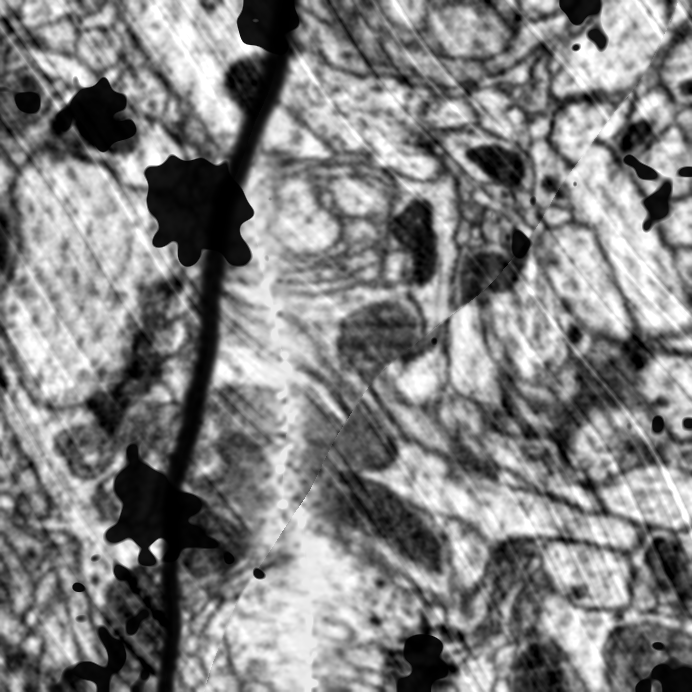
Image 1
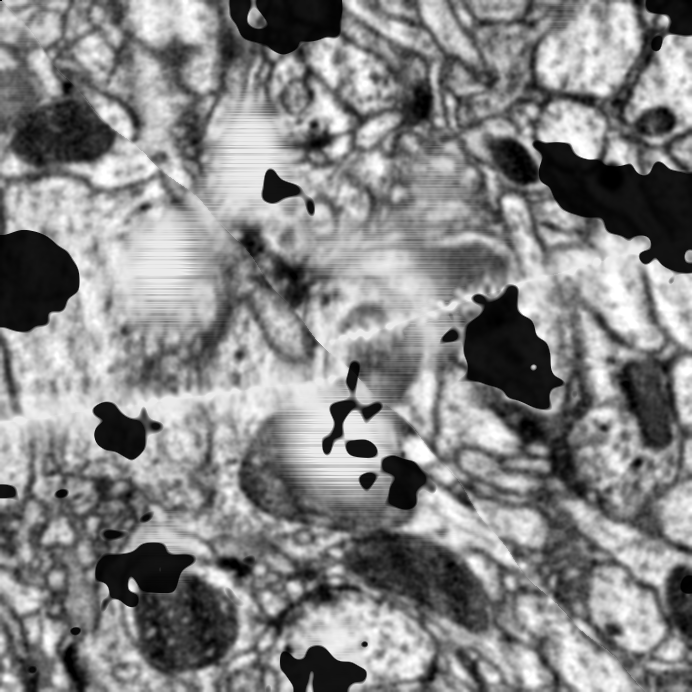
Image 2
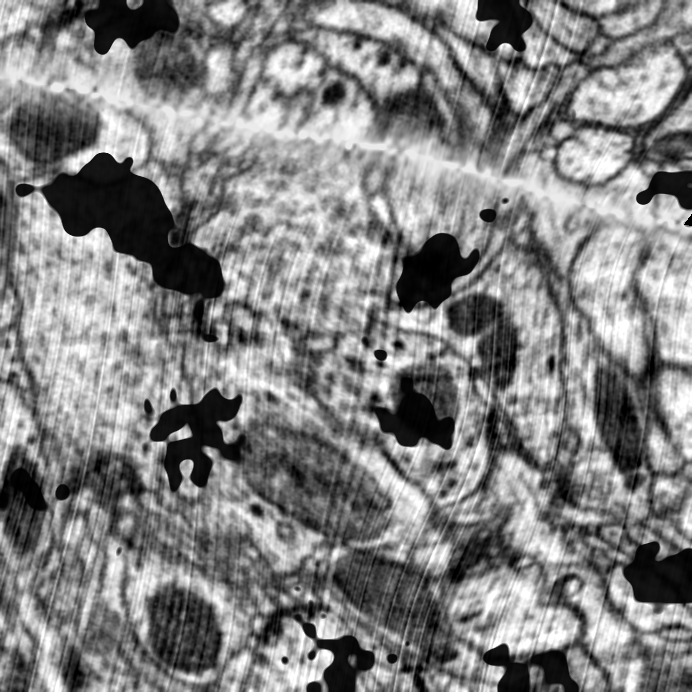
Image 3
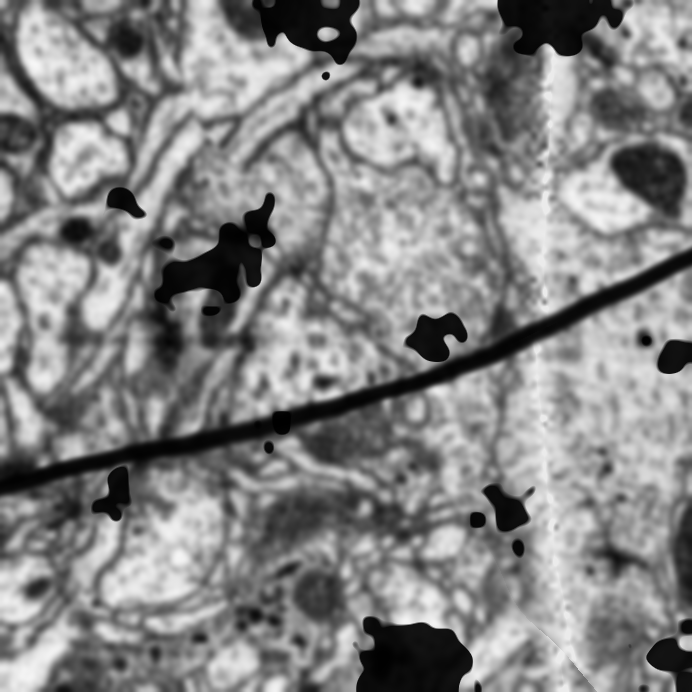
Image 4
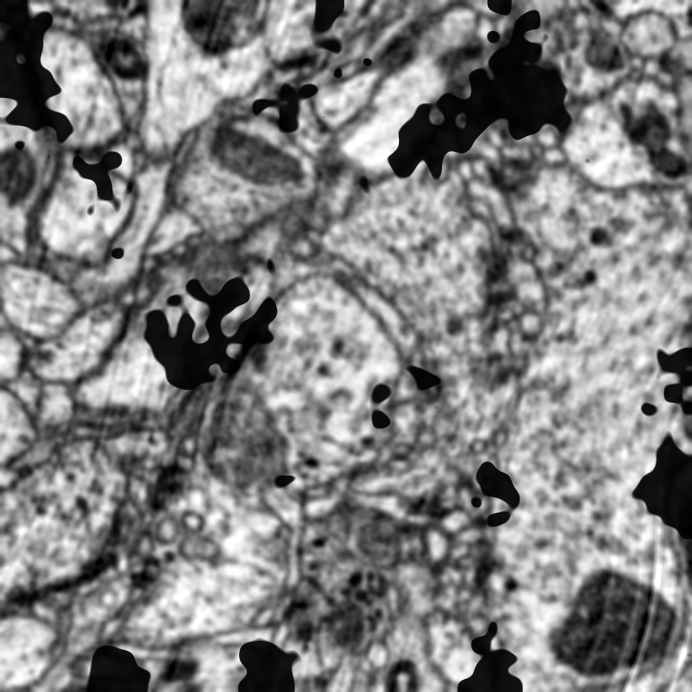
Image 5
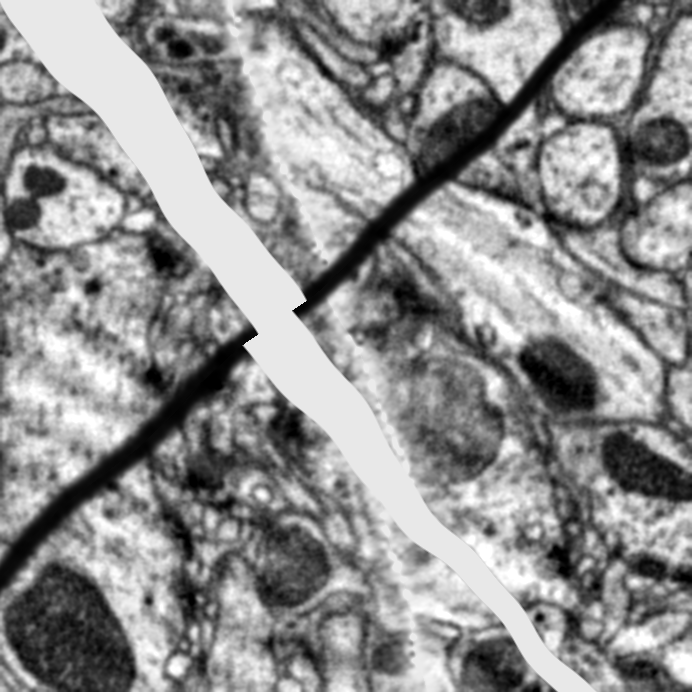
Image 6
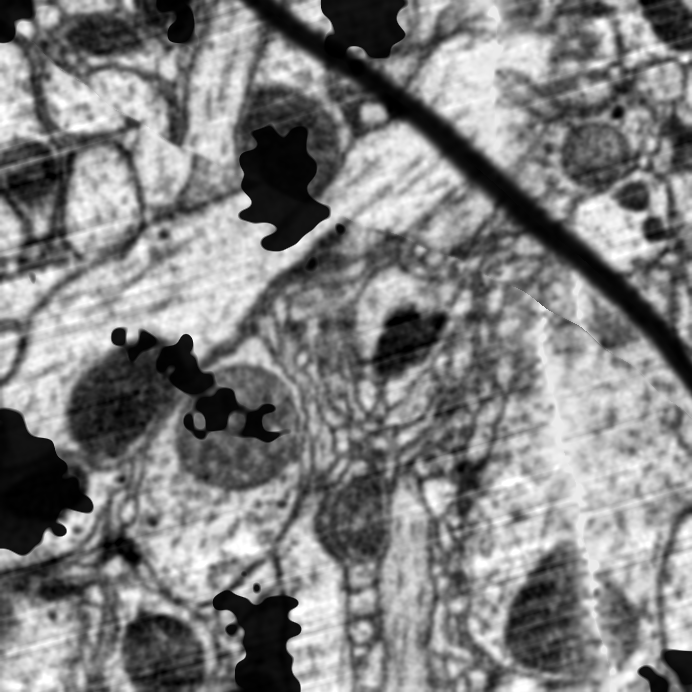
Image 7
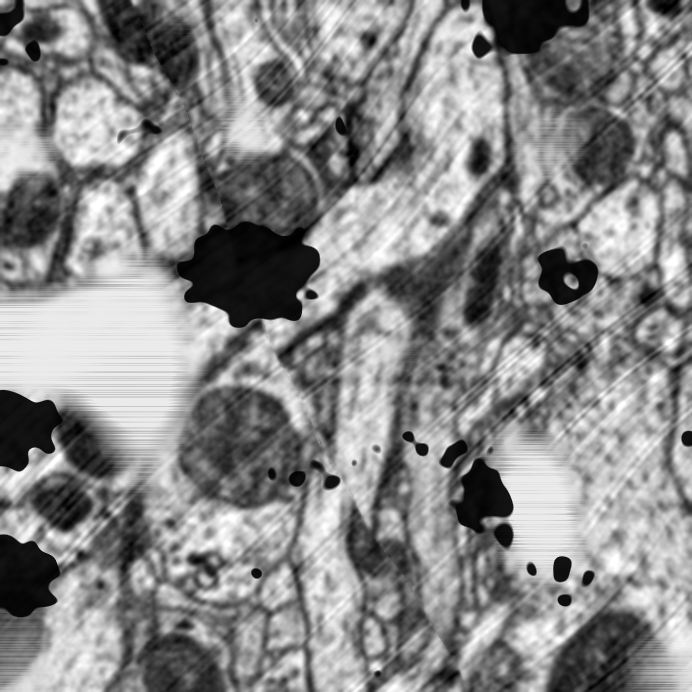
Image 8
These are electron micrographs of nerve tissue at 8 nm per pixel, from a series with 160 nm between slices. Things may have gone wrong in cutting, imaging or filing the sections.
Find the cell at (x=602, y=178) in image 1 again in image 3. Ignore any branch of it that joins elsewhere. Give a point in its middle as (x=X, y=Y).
(x=691, y=311)

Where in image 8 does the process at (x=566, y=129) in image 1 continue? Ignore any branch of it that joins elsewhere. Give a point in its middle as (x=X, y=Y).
(x=104, y=248)

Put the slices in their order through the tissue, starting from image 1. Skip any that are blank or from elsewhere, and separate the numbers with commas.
1, 2, 3, 4, 5, 6, 7, 8

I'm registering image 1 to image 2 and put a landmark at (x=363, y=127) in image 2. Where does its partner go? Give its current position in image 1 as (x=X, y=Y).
(x=354, y=152)

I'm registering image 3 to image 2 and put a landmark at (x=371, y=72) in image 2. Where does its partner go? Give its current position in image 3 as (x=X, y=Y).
(x=390, y=54)

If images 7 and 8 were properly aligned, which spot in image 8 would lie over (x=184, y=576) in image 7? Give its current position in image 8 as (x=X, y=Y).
(x=199, y=589)

